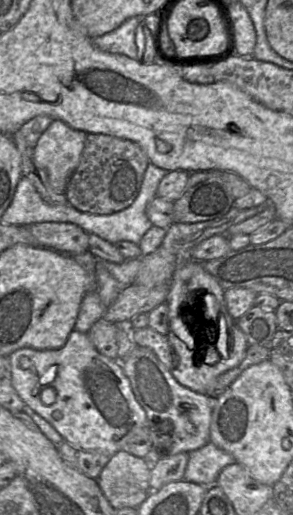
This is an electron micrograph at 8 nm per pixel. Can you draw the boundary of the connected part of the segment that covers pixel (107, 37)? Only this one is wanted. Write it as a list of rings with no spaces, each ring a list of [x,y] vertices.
[[[133,16],[115,30],[93,40],[94,45],[105,52],[122,54],[137,59],[136,30],[144,16]]]

